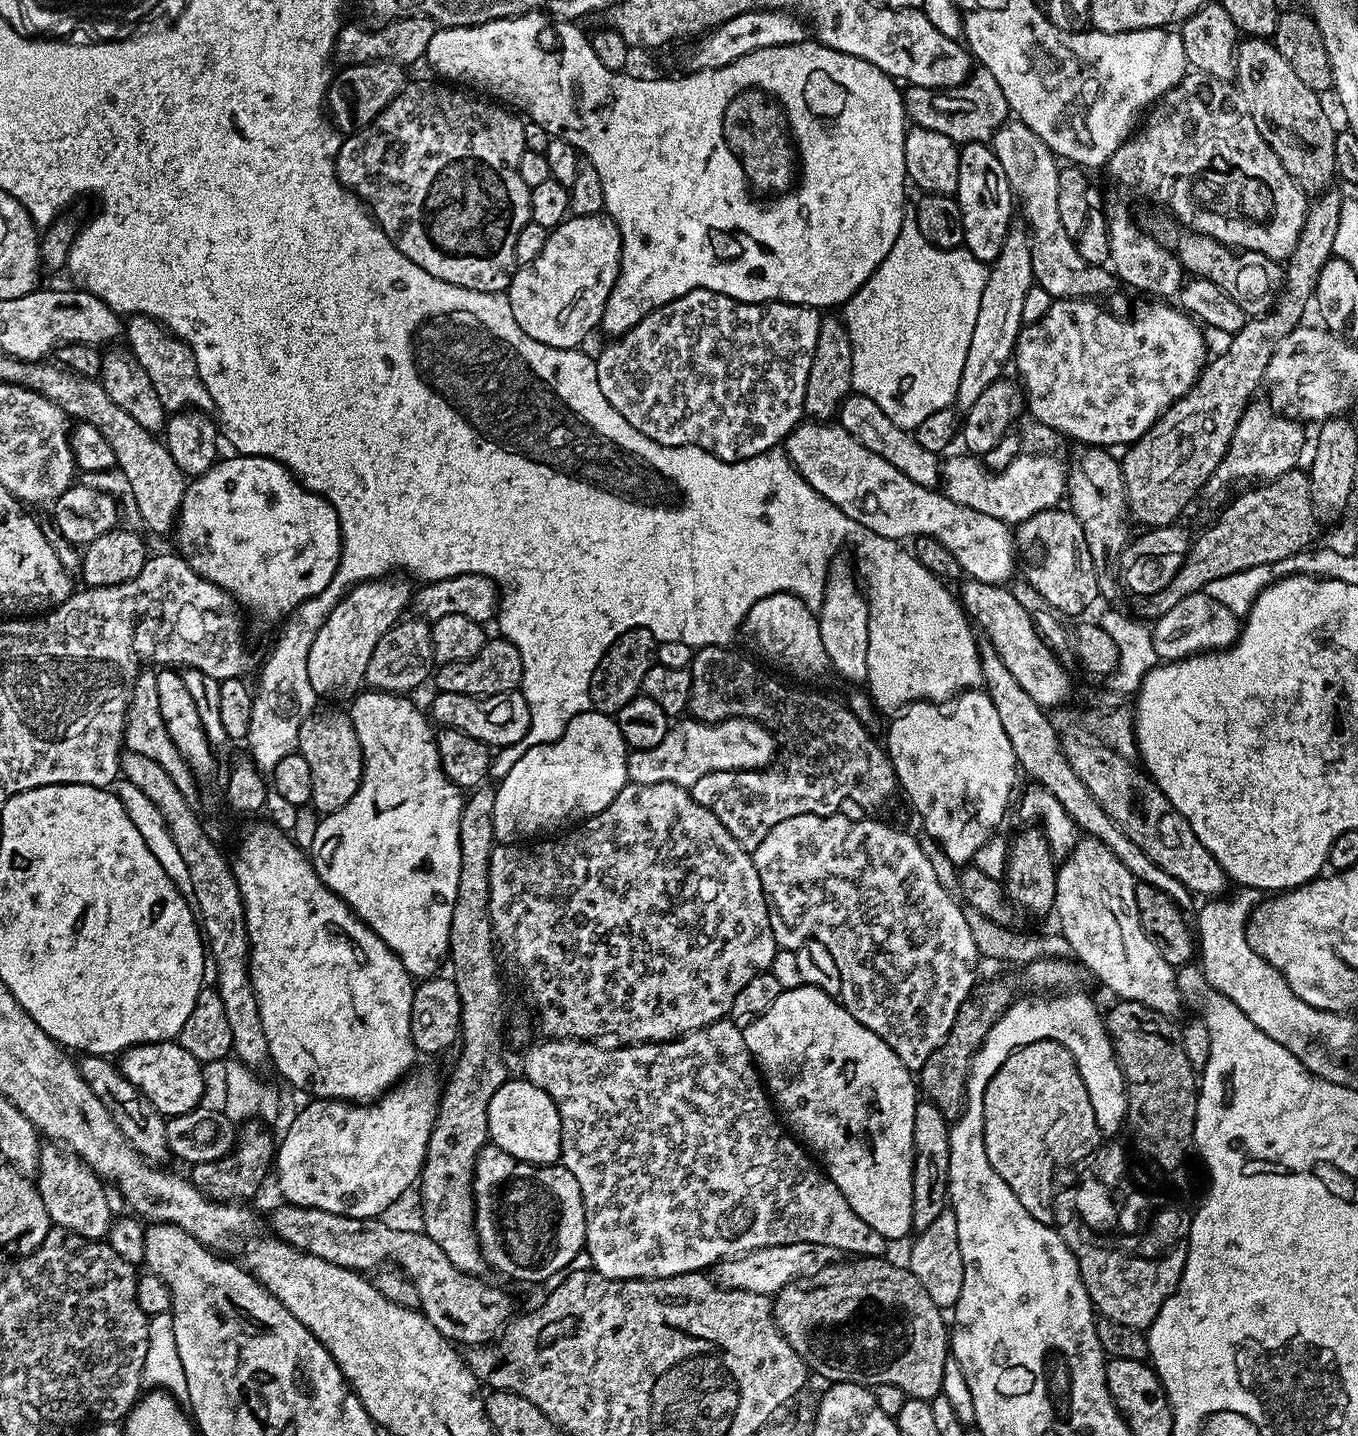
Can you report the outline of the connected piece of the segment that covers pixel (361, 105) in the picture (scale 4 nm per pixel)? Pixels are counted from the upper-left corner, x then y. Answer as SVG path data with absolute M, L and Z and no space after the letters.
M375 60L341 67L328 85L326 101L327 111L337 129L341 133L351 134L374 122L374 118L378 118L378 114L382 114L382 110L386 110L386 106L390 106L390 102L394 102L394 98L398 98L398 94L404 89L404 72L405 69L401 65L390 60Z

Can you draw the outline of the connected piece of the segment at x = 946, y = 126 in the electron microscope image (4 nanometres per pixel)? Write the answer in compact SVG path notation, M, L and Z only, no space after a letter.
M977 67L972 75L957 88L914 88L903 89L904 114L915 127L938 130L946 134L957 146L966 144L988 144L992 142L1004 124L1010 120L1010 109L1002 86L994 79L990 70Z

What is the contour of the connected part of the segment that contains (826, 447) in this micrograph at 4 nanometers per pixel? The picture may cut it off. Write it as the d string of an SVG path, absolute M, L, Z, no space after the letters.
M801 422L789 434L786 441L786 455L789 462L798 470L798 474L810 487L818 490L822 498L834 502L846 518L850 518L865 533L881 536L887 540L904 542L904 539L917 536L933 536L958 558L958 566L965 577L991 584L1007 585L1012 571L1018 568L1018 549L1014 532L1009 525L998 518L990 518L990 514L982 514L978 510L970 510L970 506L962 506L945 496L936 488L923 488L912 482L906 474L895 469L890 462L878 454L871 453L858 438L854 438L846 429L836 422Z

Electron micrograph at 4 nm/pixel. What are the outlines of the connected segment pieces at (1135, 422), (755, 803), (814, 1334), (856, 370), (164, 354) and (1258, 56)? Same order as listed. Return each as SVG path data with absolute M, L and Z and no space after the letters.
M1053 299L1045 307L1045 317L1041 320L1035 319L1032 323L1021 328L1020 337L1016 343L1014 353L1014 368L1020 371L1022 381L1022 392L1026 397L1027 411L1032 411L1032 416L1040 424L1045 424L1048 428L1053 428L1056 432L1061 432L1064 436L1069 436L1072 440L1081 440L1084 446L1112 446L1108 444L1124 444L1131 446L1140 440L1149 430L1156 425L1157 420L1164 415L1172 404L1188 395L1188 391L1196 384L1197 377L1206 367L1209 359L1207 344L1204 341L1204 333L1201 325L1192 319L1185 311L1173 306L1168 302L1144 302L1136 312L1136 317L1132 321L1119 320L1112 312L1107 312L1103 308L1103 303L1095 299L1090 300L1058 300Z
M715 644L714 646L706 646L705 648L695 649L690 671L690 702L688 703L688 712L691 719L702 720L705 724L716 724L720 720L756 720L762 727L768 729L773 736L776 737L777 753L771 764L767 768L761 768L754 772L711 772L702 778L698 778L698 782L694 782L694 786L690 790L694 802L698 802L698 806L706 806L706 810L710 810L710 814L714 814L714 818L718 818L718 822L722 822L722 826L726 826L726 830L730 830L730 834L735 838L742 847L755 850L762 842L762 838L766 838L766 834L774 826L778 826L778 822L786 822L786 818L794 818L802 814L814 814L815 816L830 816L841 811L840 808L847 802L848 796L852 796L852 800L860 808L865 808L865 813L876 814L876 811L891 798L895 792L898 792L896 783L896 771L892 765L892 761L888 759L888 753L883 747L876 745L876 740L870 733L864 729L864 724L847 708L844 704L839 704L832 696L823 696L820 692L803 692L800 688L791 688L788 684L783 684L780 680L775 680L771 676L771 671L765 670L755 659L747 660L744 656L739 656L733 649L728 646Z
M858 1256L830 1263L812 1276L796 1280L794 1283L786 1285L780 1292L775 1293L772 1312L776 1318L776 1324L779 1325L780 1331L787 1337L792 1348L803 1358L804 1363L808 1365L815 1375L817 1372L818 1375L825 1376L825 1381L838 1384L850 1382L851 1384L863 1384L865 1386L890 1384L898 1386L911 1399L927 1400L929 1402L935 1396L941 1395L942 1374L946 1370L946 1362L950 1358L950 1328L946 1323L945 1313L936 1305L934 1298L930 1298L930 1294L926 1294L926 1289L922 1286L922 1282L903 1263L891 1264L888 1258L884 1256Z
M905 215L902 230L886 258L874 270L874 274L861 288L852 295L850 306L845 307L842 319L852 343L852 386L859 395L868 396L882 408L883 413L898 427L915 430L930 414L934 414L942 406L949 403L950 398L956 397L958 388L956 384L962 382L962 370L966 366L966 352L970 350L970 338L974 335L974 322L978 322L978 304L982 302L982 290L986 290L986 278L989 265L983 260L974 258L967 248L935 248L933 244L918 230L915 215Z
M143 314L129 315L126 320L126 344L131 348L134 358L138 358L142 370L150 374L150 382L154 382L154 391L158 394L165 413L208 410L213 407L211 391L196 372L190 346L182 343L164 325Z
M1244 38L1239 41L1236 50L1236 79L1234 81L1239 89L1239 99L1242 101L1243 111L1254 118L1254 126L1258 126L1258 134L1274 150L1278 162L1294 178L1296 185L1306 194L1320 194L1329 187L1328 184L1336 176L1336 163L1334 162L1334 142L1337 129L1332 128L1332 120L1324 109L1321 93L1310 90L1306 82L1298 79L1298 74L1278 54L1275 44L1268 38Z

